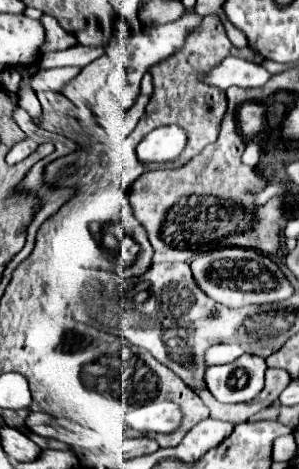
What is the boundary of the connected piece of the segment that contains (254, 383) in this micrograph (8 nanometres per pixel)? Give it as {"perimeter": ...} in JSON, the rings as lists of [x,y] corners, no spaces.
{"perimeter":[[[242,355],[228,365],[208,367],[206,385],[220,403],[246,403],[264,389],[266,361],[258,355]]]}

